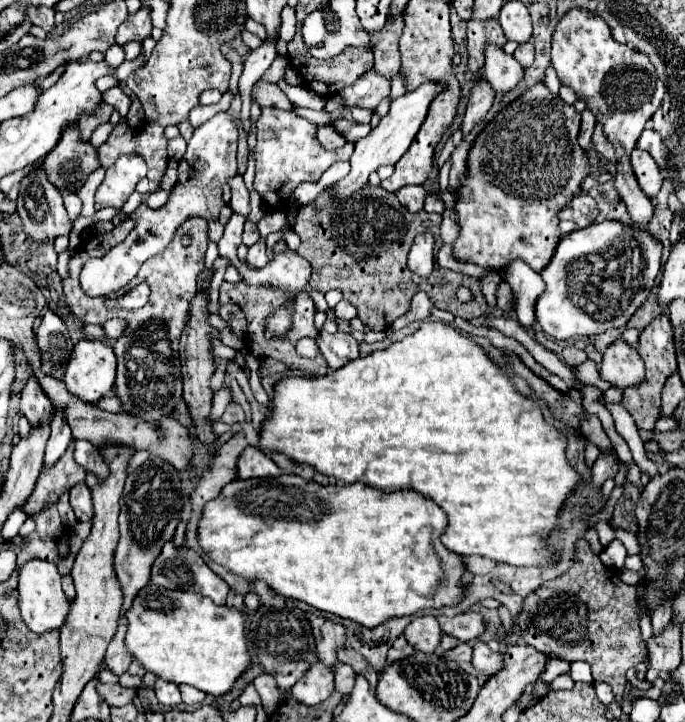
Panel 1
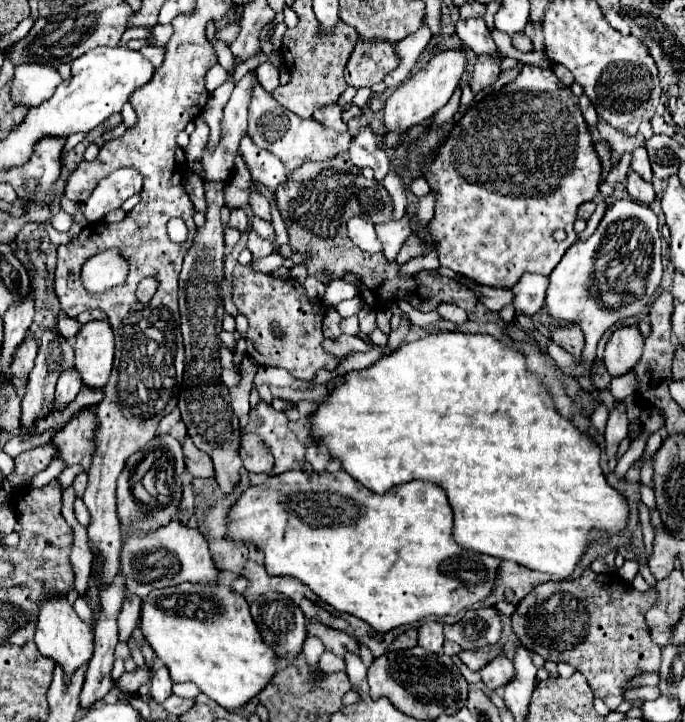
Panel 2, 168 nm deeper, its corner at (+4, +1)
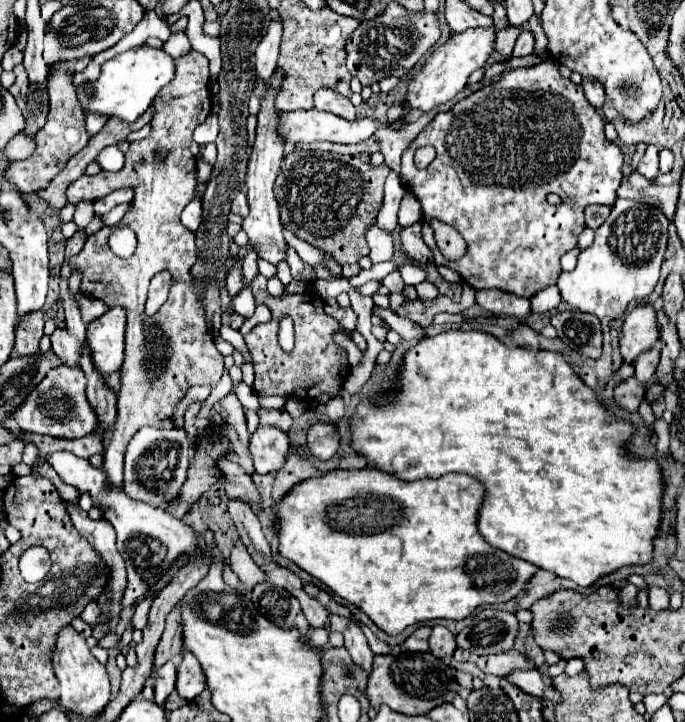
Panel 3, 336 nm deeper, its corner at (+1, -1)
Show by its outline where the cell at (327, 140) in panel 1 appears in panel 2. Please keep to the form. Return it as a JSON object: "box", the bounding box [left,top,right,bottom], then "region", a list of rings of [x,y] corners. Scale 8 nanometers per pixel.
{"box":[314,104,346,132],"region":[[[328,104],[328,106],[322,106],[314,112],[314,120],[318,120],[318,124],[322,124],[324,128],[332,128],[336,132],[346,132],[346,124],[342,122],[340,114],[342,114],[340,106]]]}

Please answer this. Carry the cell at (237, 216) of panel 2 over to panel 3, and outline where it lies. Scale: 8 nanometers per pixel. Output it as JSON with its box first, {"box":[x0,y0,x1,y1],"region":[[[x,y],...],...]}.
{"box":[231,190,249,218],"region":[[[241,190],[241,192],[239,192],[235,198],[233,198],[231,212],[241,214],[243,218],[245,218],[245,214],[249,214],[249,206],[247,206],[247,194],[245,194],[245,190]]]}

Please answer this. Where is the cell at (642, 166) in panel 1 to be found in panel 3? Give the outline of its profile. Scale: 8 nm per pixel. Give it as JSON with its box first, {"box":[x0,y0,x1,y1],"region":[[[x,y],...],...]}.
{"box":[637,146,659,178],"region":[[[649,146],[645,156],[639,162],[637,168],[639,174],[643,174],[645,178],[655,178],[659,174],[659,148],[657,146]]]}

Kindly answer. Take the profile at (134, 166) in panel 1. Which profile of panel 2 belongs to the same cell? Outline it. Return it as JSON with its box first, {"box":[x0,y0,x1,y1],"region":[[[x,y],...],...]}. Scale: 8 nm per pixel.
{"box":[80,168,142,222],"region":[[[118,168],[102,178],[92,196],[80,204],[88,222],[100,222],[108,212],[120,208],[130,196],[142,190],[142,176],[134,168]]]}

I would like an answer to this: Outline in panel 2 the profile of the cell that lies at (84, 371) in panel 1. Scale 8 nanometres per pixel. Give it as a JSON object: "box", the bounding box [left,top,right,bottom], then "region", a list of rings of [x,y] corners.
{"box":[74,322,114,390],"region":[[[88,322],[82,326],[82,330],[76,334],[76,344],[74,344],[74,368],[78,368],[78,374],[82,376],[82,384],[86,388],[100,390],[106,386],[112,370],[112,360],[114,360],[114,334],[108,322]]]}

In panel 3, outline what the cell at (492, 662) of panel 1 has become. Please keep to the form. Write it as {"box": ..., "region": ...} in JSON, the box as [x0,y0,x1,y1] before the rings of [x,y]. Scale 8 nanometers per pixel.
{"box":[507,670,561,704],"region":[[[515,670],[507,676],[507,680],[535,698],[549,700],[551,704],[561,702],[561,694],[557,694],[557,690],[553,690],[551,684],[543,682],[539,670]]]}

